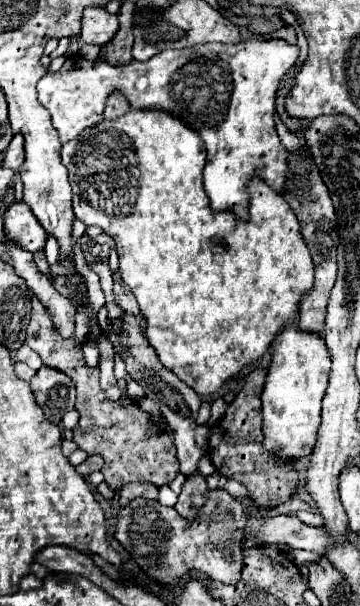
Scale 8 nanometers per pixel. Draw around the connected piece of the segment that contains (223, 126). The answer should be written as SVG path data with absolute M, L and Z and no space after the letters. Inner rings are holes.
M252 38L242 42L240 46L222 46L222 44L206 44L194 46L186 50L164 50L158 56L138 62L132 60L126 66L112 66L110 62L96 58L86 60L82 56L66 56L64 66L58 72L46 72L38 82L38 100L52 114L52 124L60 134L60 142L66 144L76 138L84 128L96 126L104 120L106 98L112 92L122 92L130 106L136 110L162 110L168 112L182 122L190 124L192 130L200 134L206 146L206 166L204 166L204 190L210 198L210 206L214 212L234 212L240 220L248 218L248 182L258 176L266 182L274 192L282 194L286 184L288 170L288 150L282 146L276 134L274 110L276 110L276 92L280 88L280 80L298 60L298 46L288 44L286 40L268 40L268 38Z

